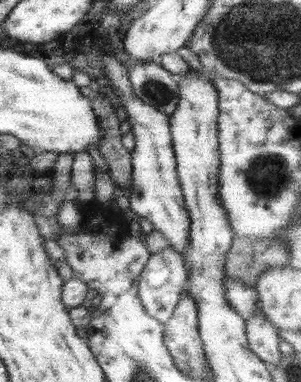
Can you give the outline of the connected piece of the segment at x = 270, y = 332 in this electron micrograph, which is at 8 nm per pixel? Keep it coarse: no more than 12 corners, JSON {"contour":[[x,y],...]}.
{"contour":[[257,312],[246,322],[251,350],[266,366],[281,362],[276,328]]}

